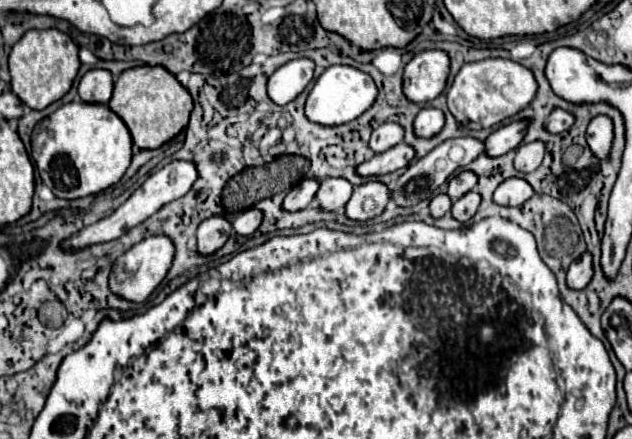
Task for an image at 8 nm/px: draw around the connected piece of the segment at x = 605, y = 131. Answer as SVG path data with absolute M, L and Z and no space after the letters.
M608 116L592 118L586 130L586 142L594 156L606 158L612 148L612 120Z

